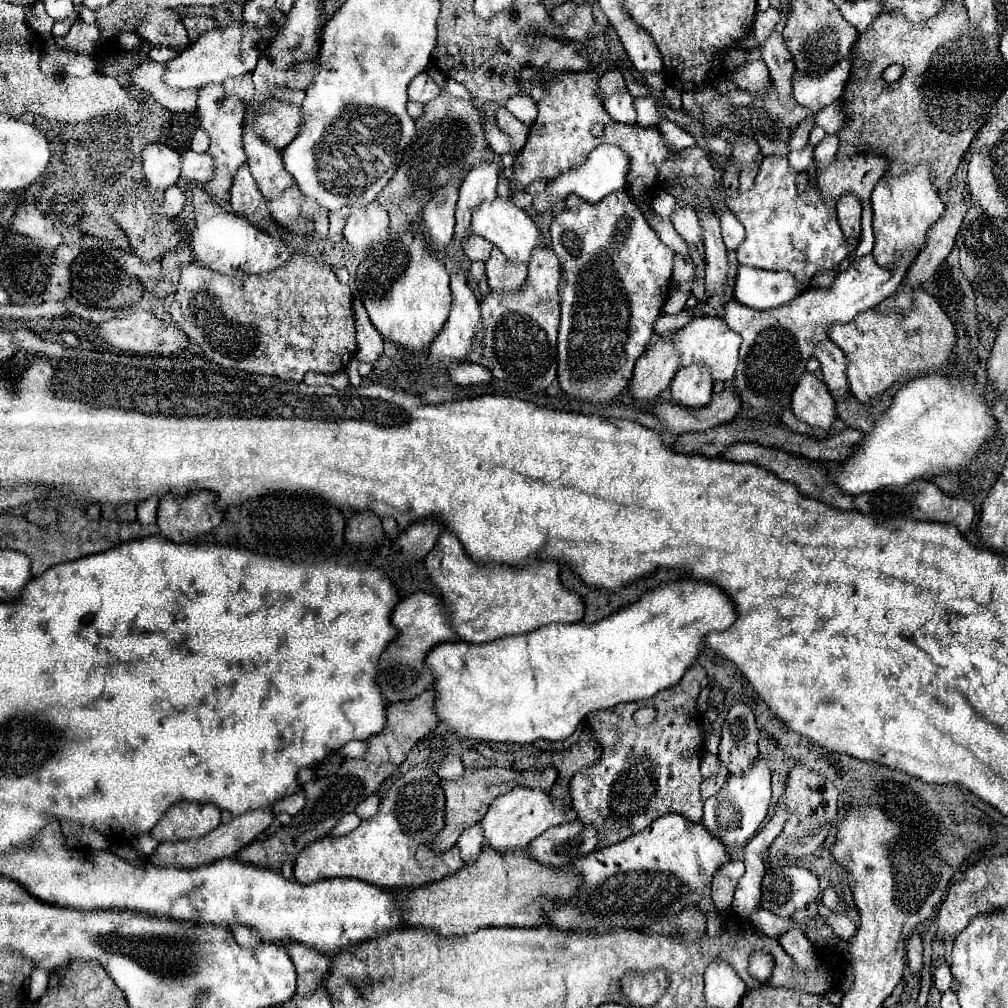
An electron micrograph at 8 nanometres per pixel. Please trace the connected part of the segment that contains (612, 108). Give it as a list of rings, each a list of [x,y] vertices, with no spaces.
[[[613,93],[603,99],[603,105],[613,121],[625,123],[625,125],[635,125],[637,111],[633,107],[633,101],[635,101],[635,97],[629,93]]]

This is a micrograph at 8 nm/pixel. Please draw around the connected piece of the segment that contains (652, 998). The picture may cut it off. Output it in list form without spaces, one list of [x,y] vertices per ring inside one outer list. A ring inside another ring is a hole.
[[[653,971],[647,975],[625,975],[623,977],[623,993],[631,1001],[633,1007],[651,1007],[663,995],[667,987],[667,979],[663,971]]]

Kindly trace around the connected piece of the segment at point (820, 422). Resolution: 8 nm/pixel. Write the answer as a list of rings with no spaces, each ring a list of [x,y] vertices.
[[[805,373],[803,379],[799,379],[791,395],[791,409],[797,419],[813,427],[827,429],[835,421],[835,403],[829,389],[813,373]]]

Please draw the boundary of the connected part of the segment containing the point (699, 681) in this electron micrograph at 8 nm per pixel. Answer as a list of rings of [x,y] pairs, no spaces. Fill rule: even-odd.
[[[695,663],[683,675],[677,691],[671,687],[649,701],[621,703],[619,707],[587,715],[587,723],[599,739],[603,753],[599,763],[575,773],[569,791],[579,821],[599,829],[601,847],[625,841],[665,813],[677,813],[697,823],[703,819],[703,799],[699,791],[703,783],[699,773],[703,729],[697,719],[697,697],[705,679],[705,669]],[[639,707],[655,707],[655,721],[637,725],[633,713]]]

